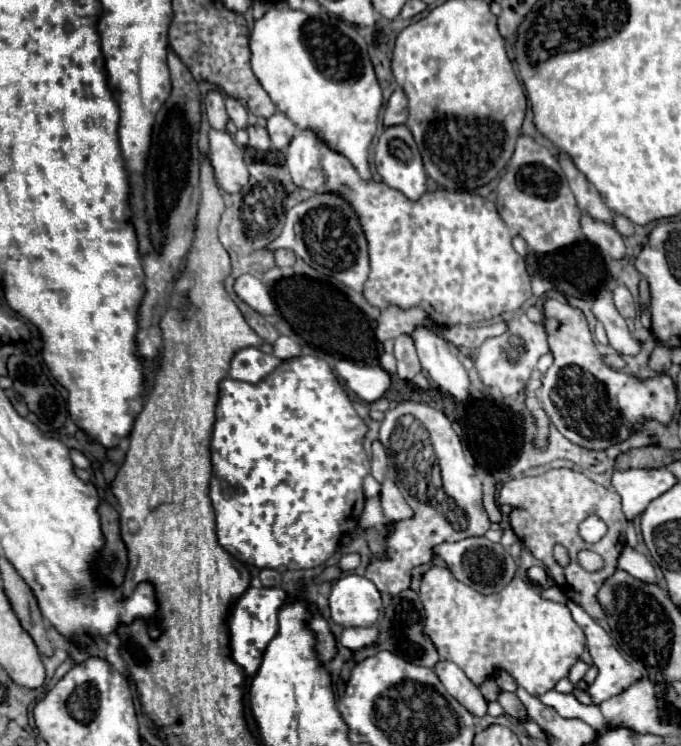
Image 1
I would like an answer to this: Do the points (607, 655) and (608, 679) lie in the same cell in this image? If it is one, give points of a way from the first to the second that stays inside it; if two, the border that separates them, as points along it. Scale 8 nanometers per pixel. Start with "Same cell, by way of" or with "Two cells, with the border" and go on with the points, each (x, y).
Same cell, by way of (606, 672)

